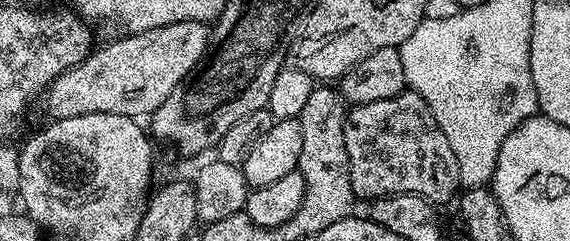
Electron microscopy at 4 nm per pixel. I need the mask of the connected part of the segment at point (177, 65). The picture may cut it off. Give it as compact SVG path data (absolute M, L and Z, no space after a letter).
M176 21L163 27L151 27L151 31L139 31L121 35L118 41L110 45L94 48L88 57L83 58L75 67L71 67L49 84L43 94L45 109L52 120L71 119L75 115L106 113L107 115L127 115L134 119L152 115L175 87L185 82L185 76L203 59L211 44L211 29L203 21Z

